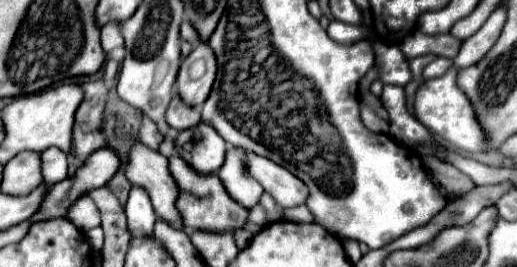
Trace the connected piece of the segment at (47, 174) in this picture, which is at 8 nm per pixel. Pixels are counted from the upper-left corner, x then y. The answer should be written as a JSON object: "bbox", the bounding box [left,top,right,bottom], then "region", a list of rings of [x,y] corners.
{"bbox":[40,147,68,185],"region":[[[50,147],[48,151],[40,153],[42,159],[42,179],[46,185],[54,185],[68,177],[68,157],[56,149]]]}

